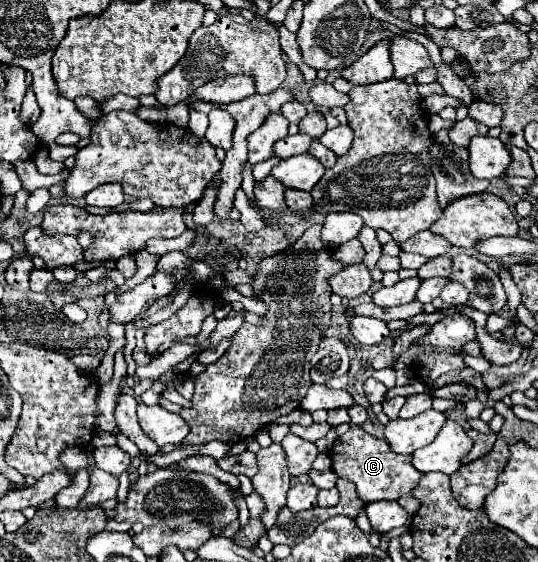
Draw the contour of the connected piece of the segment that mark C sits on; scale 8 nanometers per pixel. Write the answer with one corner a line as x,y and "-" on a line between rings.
352,425
344,435
340,435
334,441
334,445
330,447
328,455
332,459
332,471
336,471
338,477
342,477
342,479
354,481
358,495
366,503
382,501
382,499
396,501
398,497
410,493
422,477
422,473
418,473
412,467
410,455
398,455
398,453
390,451
390,447
382,439
368,435
358,425

